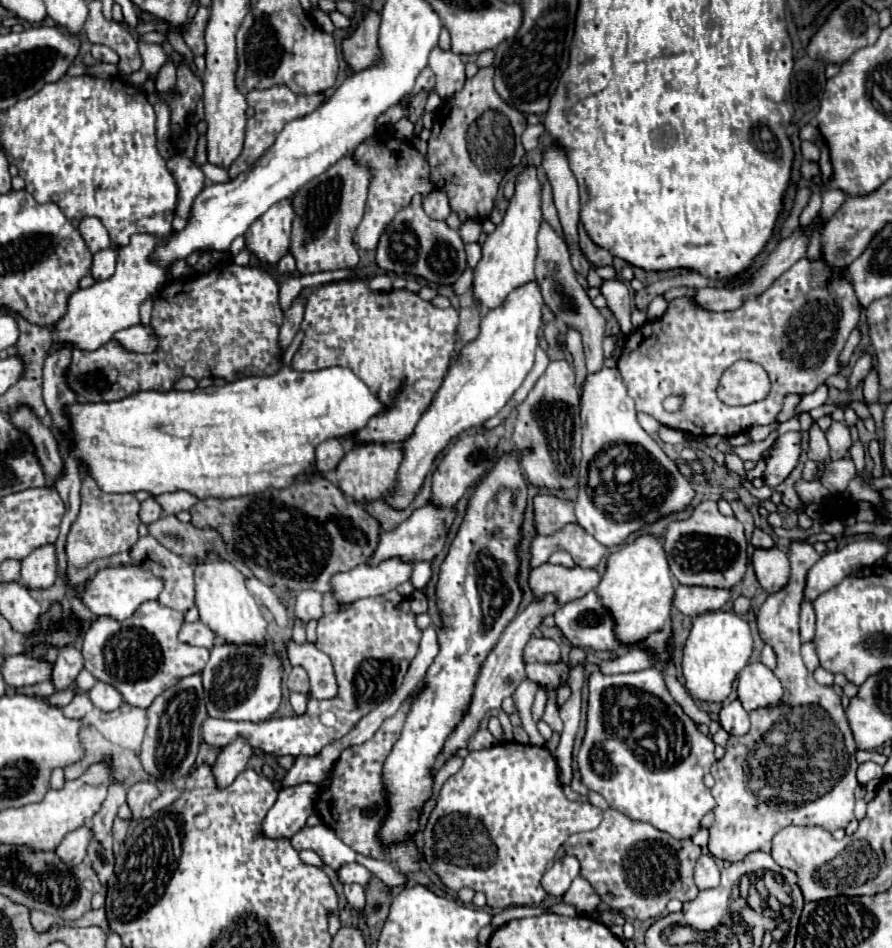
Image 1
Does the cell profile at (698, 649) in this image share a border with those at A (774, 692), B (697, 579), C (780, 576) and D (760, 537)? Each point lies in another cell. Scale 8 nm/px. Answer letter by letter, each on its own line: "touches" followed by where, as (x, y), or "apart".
A: touches (739, 673)
B: apart
C: apart
D: apart

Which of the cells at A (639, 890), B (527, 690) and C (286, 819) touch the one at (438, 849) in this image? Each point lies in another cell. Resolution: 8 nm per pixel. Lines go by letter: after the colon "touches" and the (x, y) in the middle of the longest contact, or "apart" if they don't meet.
A: touches (583, 831)
B: touches (536, 745)
C: apart

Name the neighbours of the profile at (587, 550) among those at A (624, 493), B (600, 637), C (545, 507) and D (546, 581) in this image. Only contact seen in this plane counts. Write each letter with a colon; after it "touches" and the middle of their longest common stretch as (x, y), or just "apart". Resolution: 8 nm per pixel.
A: touches (593, 536)
B: apart
C: touches (557, 529)
D: touches (586, 567)

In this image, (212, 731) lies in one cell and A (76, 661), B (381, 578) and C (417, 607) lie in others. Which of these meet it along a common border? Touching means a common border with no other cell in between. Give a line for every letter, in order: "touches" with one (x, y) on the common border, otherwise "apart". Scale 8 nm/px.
A: apart
B: touches (361, 598)
C: touches (410, 607)

